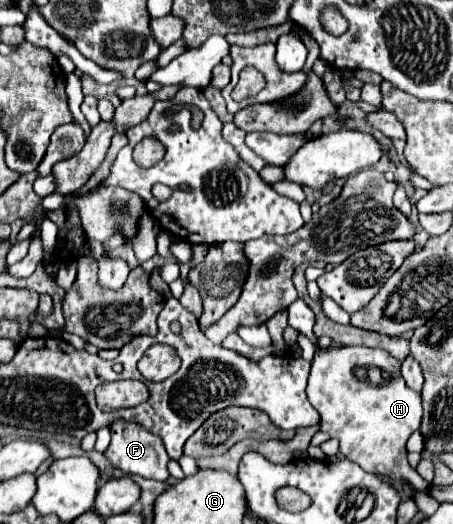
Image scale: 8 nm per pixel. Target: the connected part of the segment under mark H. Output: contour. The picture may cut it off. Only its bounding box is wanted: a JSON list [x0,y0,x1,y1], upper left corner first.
[307,346,431,491]

